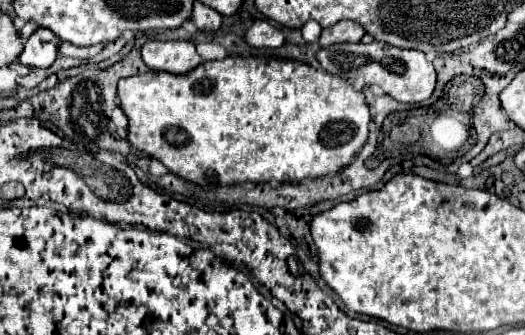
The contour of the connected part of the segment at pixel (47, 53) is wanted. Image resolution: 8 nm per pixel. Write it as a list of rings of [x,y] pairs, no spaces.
[[[38,28],[26,40],[24,50],[18,56],[18,62],[28,68],[48,68],[56,60],[58,46],[60,46],[60,40],[56,38],[56,34],[52,34],[50,30]]]

